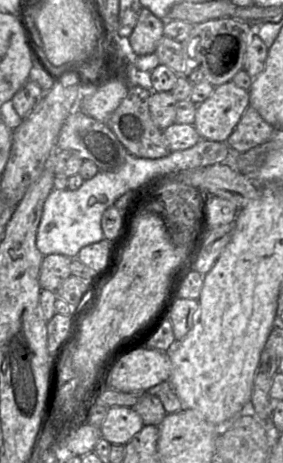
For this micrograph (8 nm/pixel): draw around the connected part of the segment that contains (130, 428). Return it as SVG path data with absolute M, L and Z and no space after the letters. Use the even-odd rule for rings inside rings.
M111 407L100 427L101 437L111 445L125 446L144 427L142 418L131 407Z

